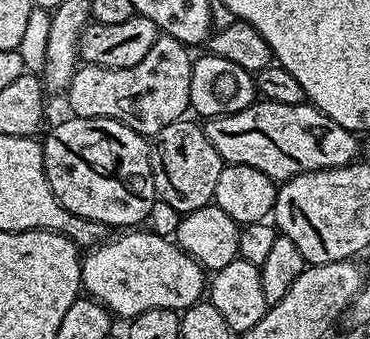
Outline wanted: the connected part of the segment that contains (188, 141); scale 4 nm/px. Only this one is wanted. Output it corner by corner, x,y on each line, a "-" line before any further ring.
188,119
170,122
170,126
158,130
150,144
156,195
159,199
170,202
170,206
174,206
174,210
181,214
213,203
214,186
218,186
218,174
222,174
225,166
218,150
210,146
210,138
206,138
203,127
195,119

